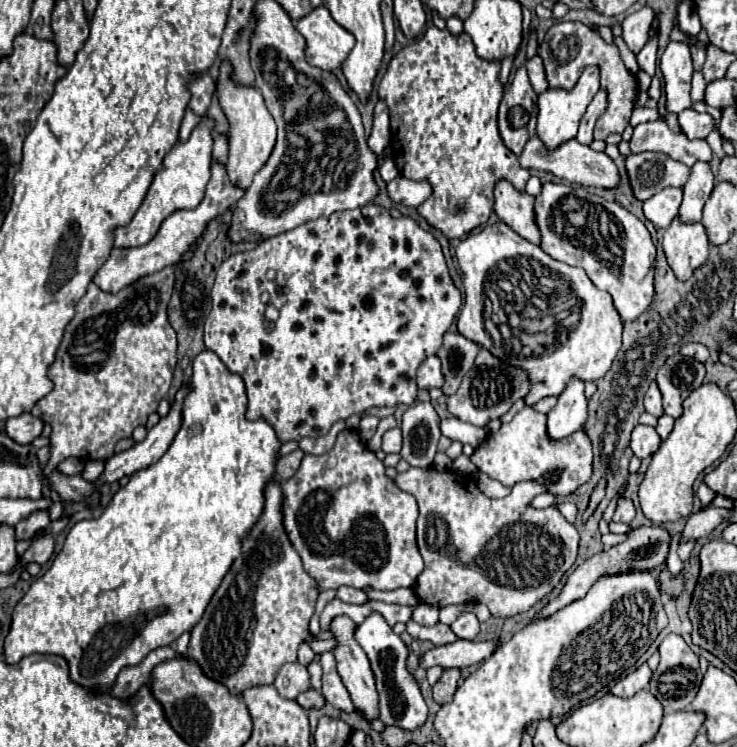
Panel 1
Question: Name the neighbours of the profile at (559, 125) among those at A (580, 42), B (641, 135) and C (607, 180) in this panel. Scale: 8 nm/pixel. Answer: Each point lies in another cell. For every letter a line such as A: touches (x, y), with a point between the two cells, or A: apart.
A: touches (579, 76)
B: apart
C: touches (552, 148)

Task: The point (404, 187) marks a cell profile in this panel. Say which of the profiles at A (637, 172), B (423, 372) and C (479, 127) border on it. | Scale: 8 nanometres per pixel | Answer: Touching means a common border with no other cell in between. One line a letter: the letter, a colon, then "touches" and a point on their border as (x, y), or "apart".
A: apart
B: apart
C: touches (419, 180)

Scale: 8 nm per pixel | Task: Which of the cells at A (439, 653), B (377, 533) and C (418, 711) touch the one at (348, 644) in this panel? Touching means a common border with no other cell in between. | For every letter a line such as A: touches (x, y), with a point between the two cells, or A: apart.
A: apart
B: apart
C: touches (372, 670)

